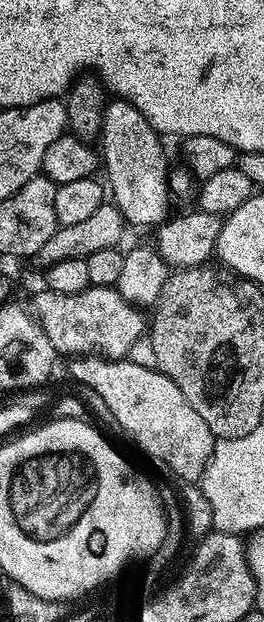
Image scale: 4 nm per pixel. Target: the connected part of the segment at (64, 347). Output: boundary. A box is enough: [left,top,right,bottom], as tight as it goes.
[33,285,148,360]

